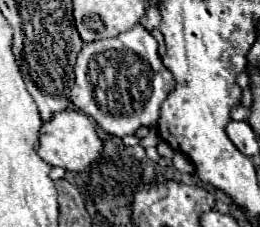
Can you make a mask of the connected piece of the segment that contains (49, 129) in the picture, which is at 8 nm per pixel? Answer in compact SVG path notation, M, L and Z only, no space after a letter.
M66 109L62 113L56 113L52 121L42 123L40 127L40 147L38 155L48 163L56 167L64 167L66 171L84 171L88 169L100 155L102 155L102 141L90 121L88 115L80 111Z

